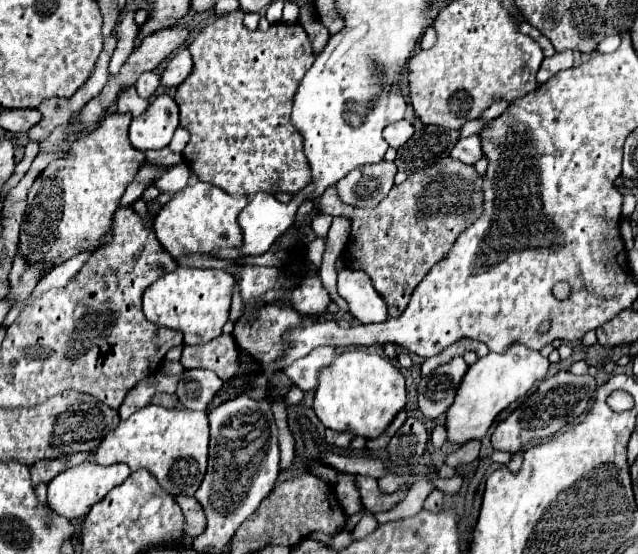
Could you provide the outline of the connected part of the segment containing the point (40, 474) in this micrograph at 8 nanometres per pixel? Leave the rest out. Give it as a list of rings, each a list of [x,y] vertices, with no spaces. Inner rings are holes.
[[[81,451],[81,453],[69,455],[69,457],[37,461],[37,463],[31,467],[31,481],[33,481],[33,487],[35,487],[39,481],[49,483],[57,473],[65,471],[67,467],[73,467],[73,465],[79,465],[79,463],[87,461],[87,457],[89,457],[89,455],[91,455],[91,451]]]

